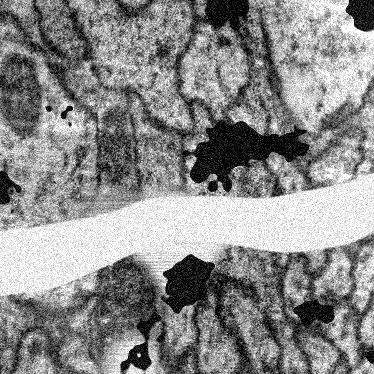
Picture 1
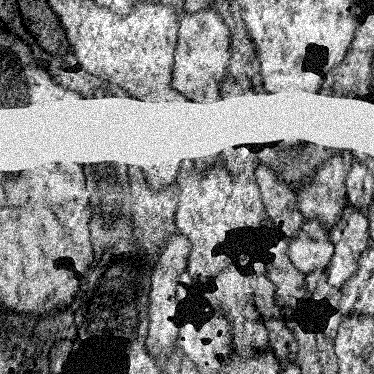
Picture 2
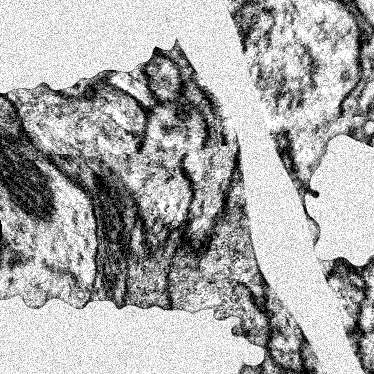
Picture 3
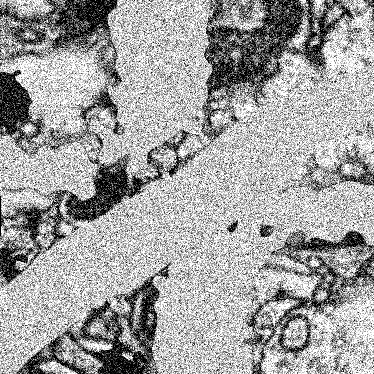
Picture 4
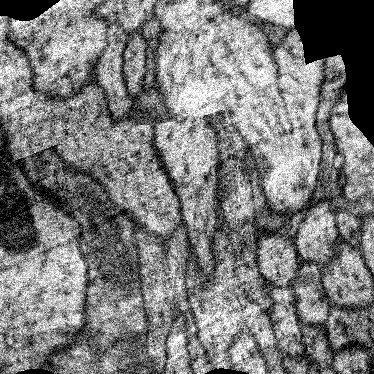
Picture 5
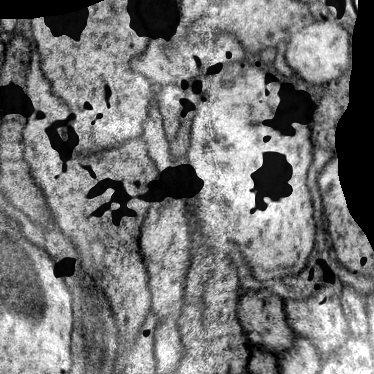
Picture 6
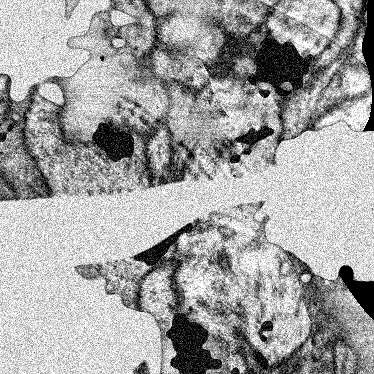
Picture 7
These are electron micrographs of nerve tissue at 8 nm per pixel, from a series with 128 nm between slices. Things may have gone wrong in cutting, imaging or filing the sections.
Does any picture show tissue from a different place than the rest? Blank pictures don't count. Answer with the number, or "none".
4

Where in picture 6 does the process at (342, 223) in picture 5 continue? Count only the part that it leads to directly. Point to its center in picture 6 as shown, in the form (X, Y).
(355, 304)

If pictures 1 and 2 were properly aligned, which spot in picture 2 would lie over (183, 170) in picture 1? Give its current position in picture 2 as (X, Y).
(174, 190)

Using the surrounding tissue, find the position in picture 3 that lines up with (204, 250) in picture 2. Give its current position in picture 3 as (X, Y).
(190, 293)

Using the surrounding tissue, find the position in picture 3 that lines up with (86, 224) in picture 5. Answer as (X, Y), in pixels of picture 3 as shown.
(102, 245)

